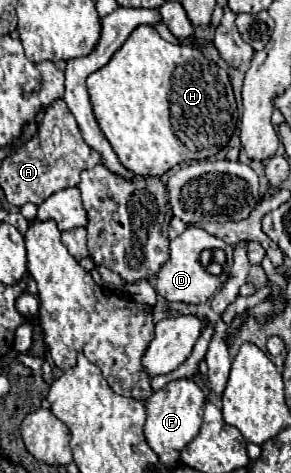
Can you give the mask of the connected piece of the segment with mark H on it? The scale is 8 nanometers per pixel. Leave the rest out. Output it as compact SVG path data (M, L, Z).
M150 25L136 27L126 43L110 59L110 63L94 71L86 85L100 131L112 145L120 163L136 177L162 177L182 161L208 159L224 149L236 131L238 113L226 71L208 59L200 49L164 41Z

